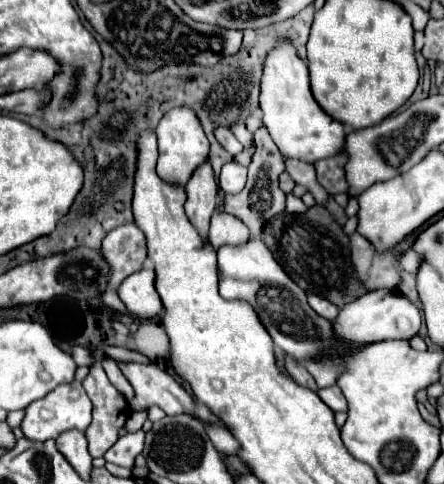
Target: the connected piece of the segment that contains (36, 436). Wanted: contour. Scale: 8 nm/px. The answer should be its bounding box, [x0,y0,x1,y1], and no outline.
[21,367,91,442]

